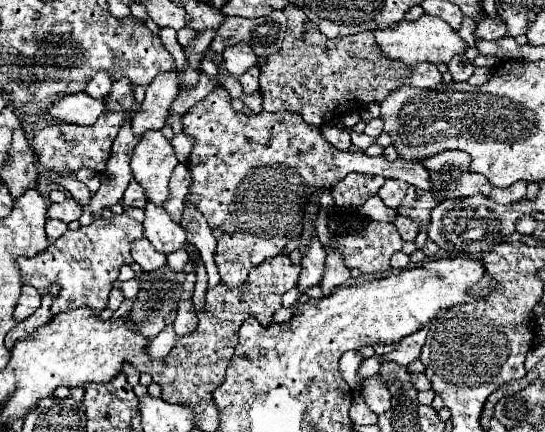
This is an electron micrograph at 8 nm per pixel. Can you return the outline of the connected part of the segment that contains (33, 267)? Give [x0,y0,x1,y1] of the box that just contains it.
[20,214,142,314]

